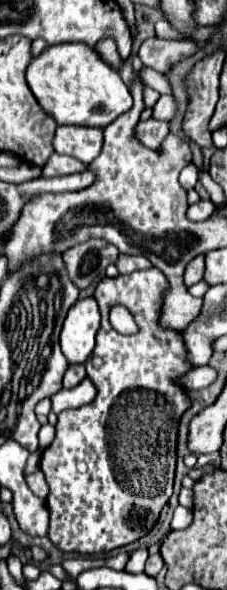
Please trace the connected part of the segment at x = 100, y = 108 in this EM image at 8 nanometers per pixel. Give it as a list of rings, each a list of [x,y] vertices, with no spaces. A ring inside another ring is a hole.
[[[49,45],[39,57],[35,57],[27,67],[27,85],[39,105],[55,117],[59,125],[87,125],[87,127],[105,127],[111,121],[115,121],[119,115],[123,115],[127,109],[131,109],[131,93],[127,85],[123,83],[117,69],[111,69],[111,65],[103,63],[99,53],[95,53],[93,47],[87,45]]]

